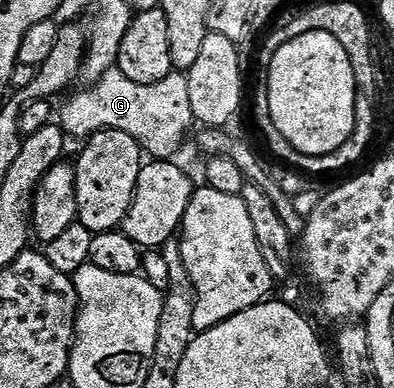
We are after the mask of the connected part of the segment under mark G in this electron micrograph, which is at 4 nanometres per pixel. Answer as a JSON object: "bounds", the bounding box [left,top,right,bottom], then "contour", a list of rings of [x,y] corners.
{"bounds":[57,66,195,159],"contour":[[[118,66],[110,68],[87,89],[73,95],[57,116],[68,137],[90,139],[105,129],[128,133],[152,159],[172,159],[195,119],[189,100],[188,80],[184,73],[172,71],[168,78],[151,86],[138,85],[121,74]]]}

